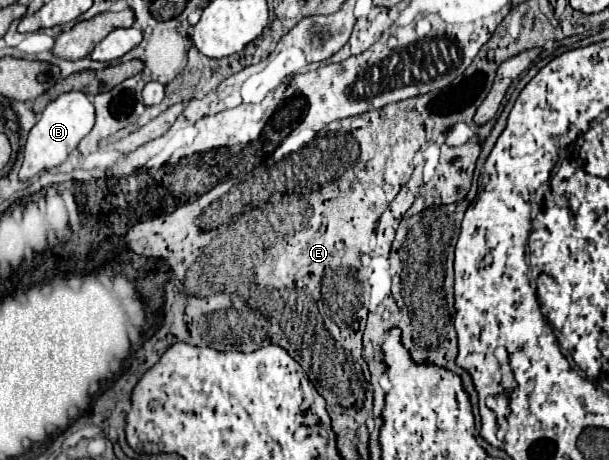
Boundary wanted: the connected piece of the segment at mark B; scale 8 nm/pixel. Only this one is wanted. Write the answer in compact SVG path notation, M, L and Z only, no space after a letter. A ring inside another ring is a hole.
M65 92L57 96L41 114L39 122L31 128L25 150L23 150L23 166L19 170L21 180L29 180L43 170L55 168L67 160L67 156L77 148L81 138L91 132L95 124L95 108L83 92Z

